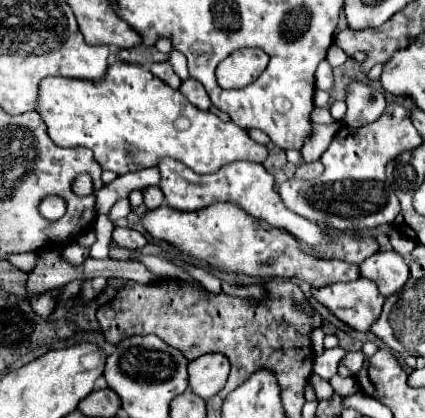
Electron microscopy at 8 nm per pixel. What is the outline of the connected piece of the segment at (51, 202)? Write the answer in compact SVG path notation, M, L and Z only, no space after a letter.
M45 197L39 205L39 213L45 219L59 219L66 212L66 203L61 197Z

